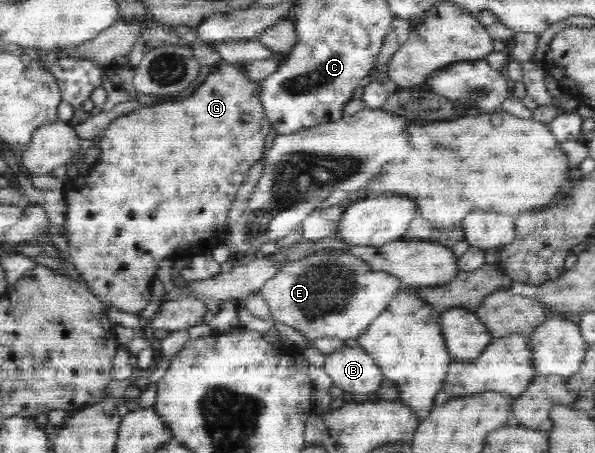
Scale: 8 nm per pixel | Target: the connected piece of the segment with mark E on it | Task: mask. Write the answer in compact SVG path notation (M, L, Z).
M323 249L282 266L258 290L269 307L272 318L299 331L307 339L335 336L346 340L358 338L387 308L395 293L403 286L401 279L390 272L375 270L368 260L355 256L350 250Z

